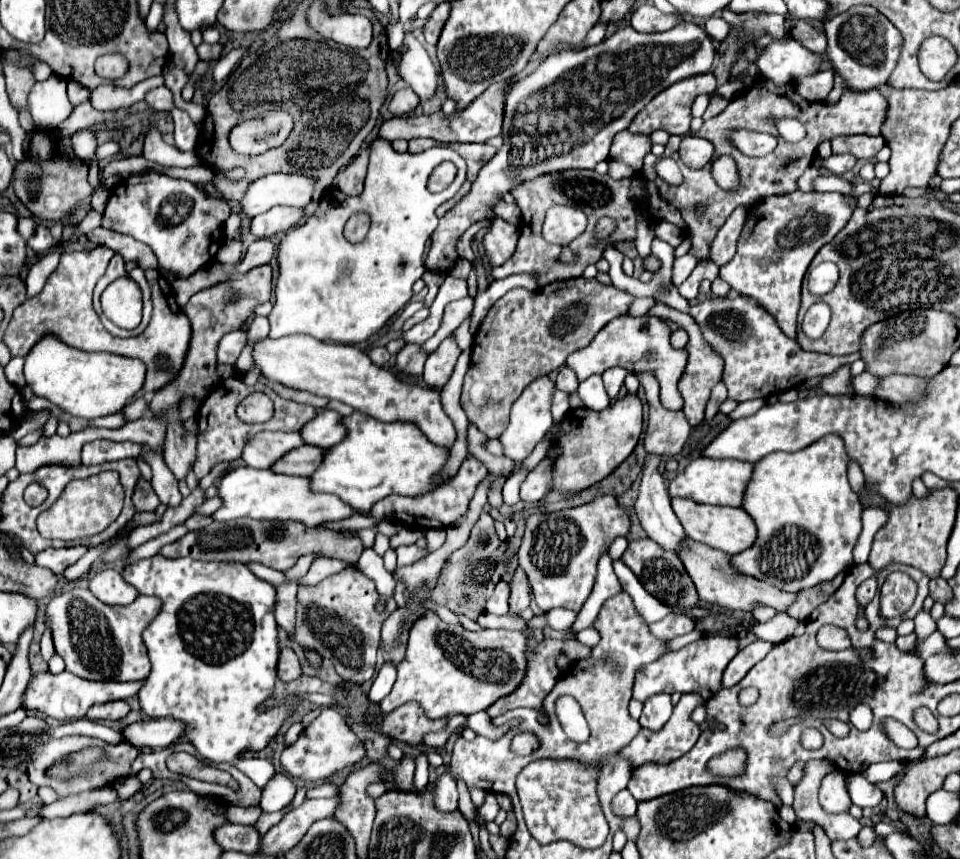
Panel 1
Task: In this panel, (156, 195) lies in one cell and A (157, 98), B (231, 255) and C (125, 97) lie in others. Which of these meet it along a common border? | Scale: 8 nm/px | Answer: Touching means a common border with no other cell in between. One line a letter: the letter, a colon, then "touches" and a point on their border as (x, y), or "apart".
A: apart
B: touches (218, 249)
C: apart

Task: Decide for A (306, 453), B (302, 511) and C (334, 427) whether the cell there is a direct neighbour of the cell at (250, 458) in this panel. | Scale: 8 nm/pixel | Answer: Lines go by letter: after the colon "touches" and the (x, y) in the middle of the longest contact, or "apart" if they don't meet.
A: touches (285, 453)
B: touches (256, 467)
C: touches (301, 437)

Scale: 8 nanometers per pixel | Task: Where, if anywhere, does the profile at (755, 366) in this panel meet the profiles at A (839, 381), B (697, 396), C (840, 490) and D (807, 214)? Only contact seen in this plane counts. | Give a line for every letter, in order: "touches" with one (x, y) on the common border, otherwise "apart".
A: touches (837, 369)
B: touches (709, 343)
C: apart
D: touches (767, 313)

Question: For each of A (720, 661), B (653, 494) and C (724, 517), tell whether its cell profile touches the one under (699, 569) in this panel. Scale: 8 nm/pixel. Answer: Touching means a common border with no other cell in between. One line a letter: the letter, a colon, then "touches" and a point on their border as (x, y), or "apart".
A: apart
B: touches (680, 544)
C: touches (708, 545)

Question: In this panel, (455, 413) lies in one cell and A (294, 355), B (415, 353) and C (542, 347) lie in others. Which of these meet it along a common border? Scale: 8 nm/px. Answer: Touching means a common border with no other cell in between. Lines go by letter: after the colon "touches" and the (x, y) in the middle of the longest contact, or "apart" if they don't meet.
A: touches (447, 415)
B: apart
C: touches (462, 387)

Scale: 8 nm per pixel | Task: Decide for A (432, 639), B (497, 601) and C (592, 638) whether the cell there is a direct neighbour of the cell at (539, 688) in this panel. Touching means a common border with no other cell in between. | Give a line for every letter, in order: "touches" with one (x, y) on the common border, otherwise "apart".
A: touches (519, 686)
B: apart
C: touches (582, 644)

